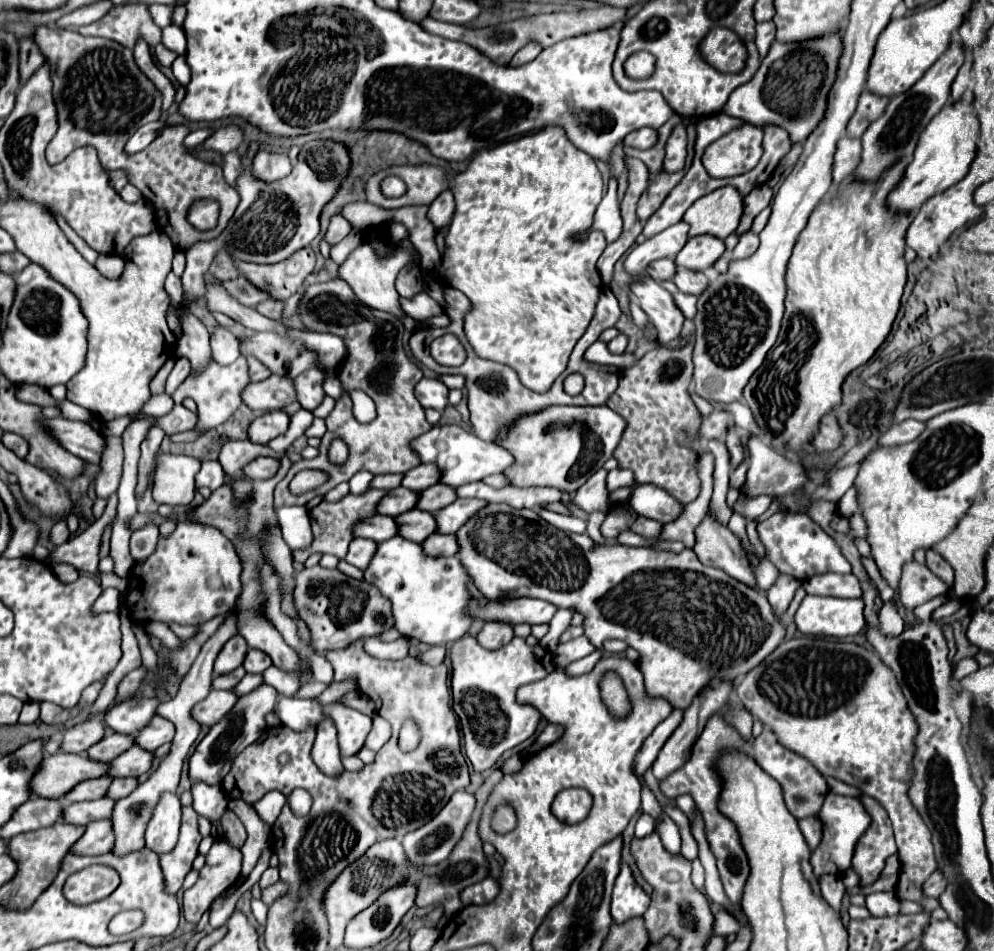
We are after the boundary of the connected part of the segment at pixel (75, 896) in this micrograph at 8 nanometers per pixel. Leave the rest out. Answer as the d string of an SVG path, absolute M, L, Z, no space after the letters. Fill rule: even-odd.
M90 866L72 874L68 882L68 900L74 904L90 904L110 896L118 886L118 872L110 866Z

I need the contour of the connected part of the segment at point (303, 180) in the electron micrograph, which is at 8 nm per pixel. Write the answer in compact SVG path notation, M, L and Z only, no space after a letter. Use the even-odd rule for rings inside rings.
M316 140L302 146L298 164L286 180L274 184L262 184L252 178L252 156L258 152L258 144L250 142L250 152L242 160L246 172L238 180L240 204L236 216L226 226L222 240L228 254L234 258L256 262L256 264L274 264L292 256L296 250L306 248L320 232L320 210L336 194L342 178L348 174L350 156L344 144L332 140Z

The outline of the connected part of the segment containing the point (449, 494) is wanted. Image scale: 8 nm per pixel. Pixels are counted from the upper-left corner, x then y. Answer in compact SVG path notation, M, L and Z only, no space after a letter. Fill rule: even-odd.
M434 484L420 492L416 508L434 514L434 512L438 512L438 508L444 508L446 504L450 504L450 500L456 500L454 488L446 488L444 484Z

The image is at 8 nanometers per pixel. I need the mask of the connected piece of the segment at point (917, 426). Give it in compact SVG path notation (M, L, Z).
M904 420L898 426L892 426L880 440L878 446L894 446L894 444L904 444L904 442L912 442L920 436L920 432L926 428L924 422L916 422L916 420Z

